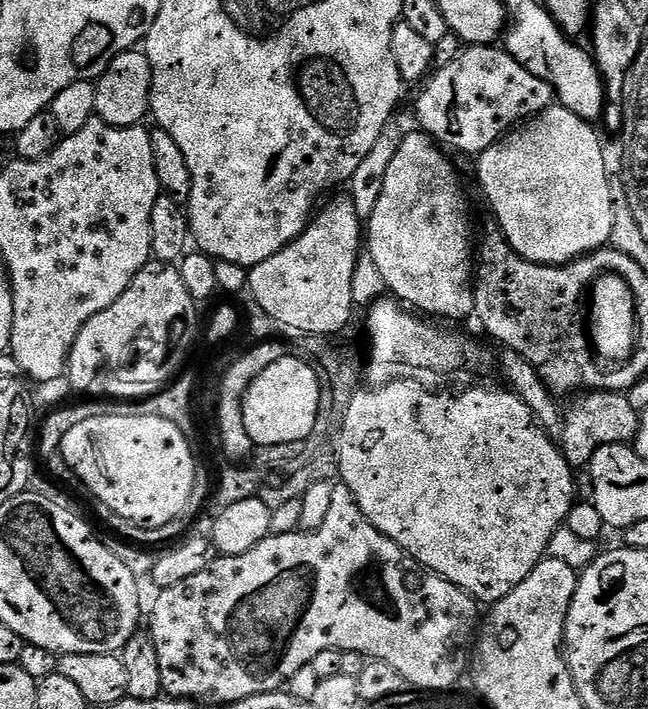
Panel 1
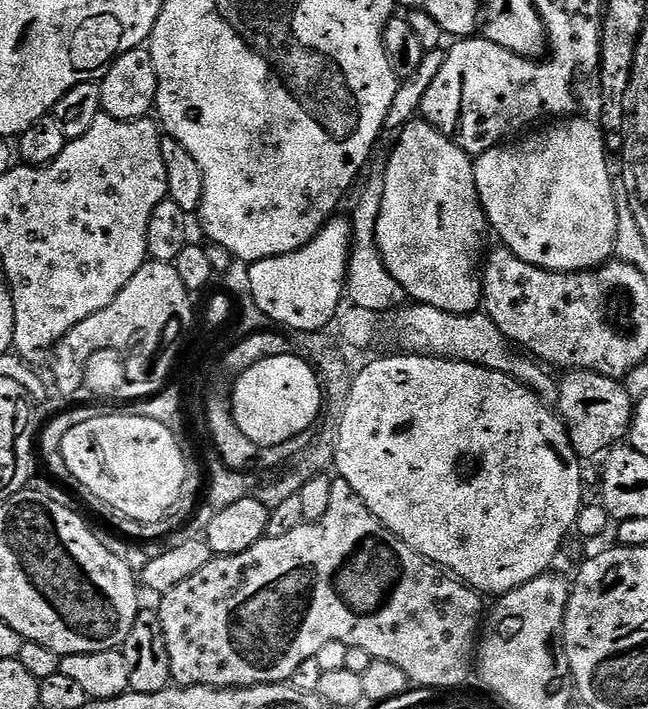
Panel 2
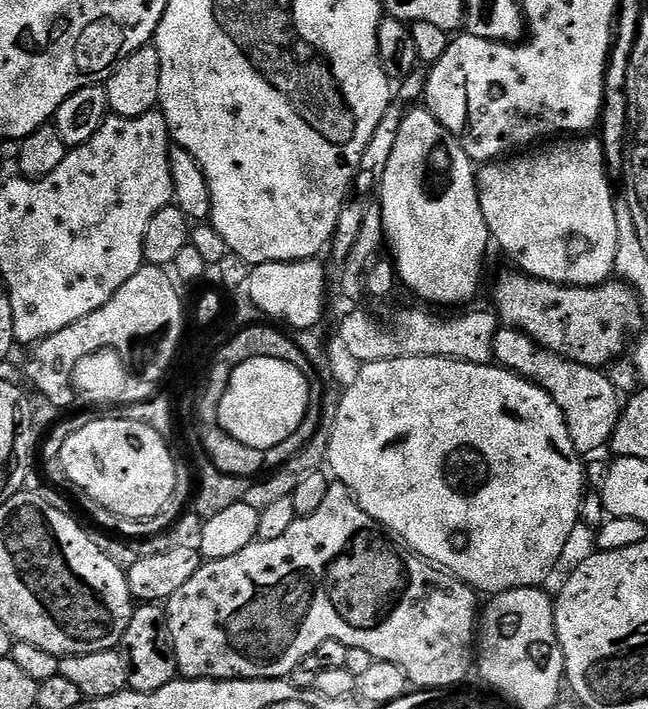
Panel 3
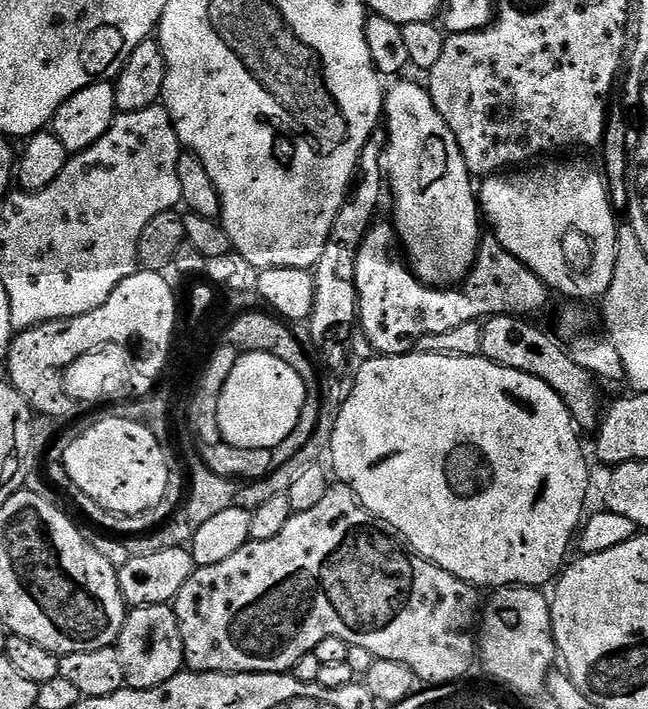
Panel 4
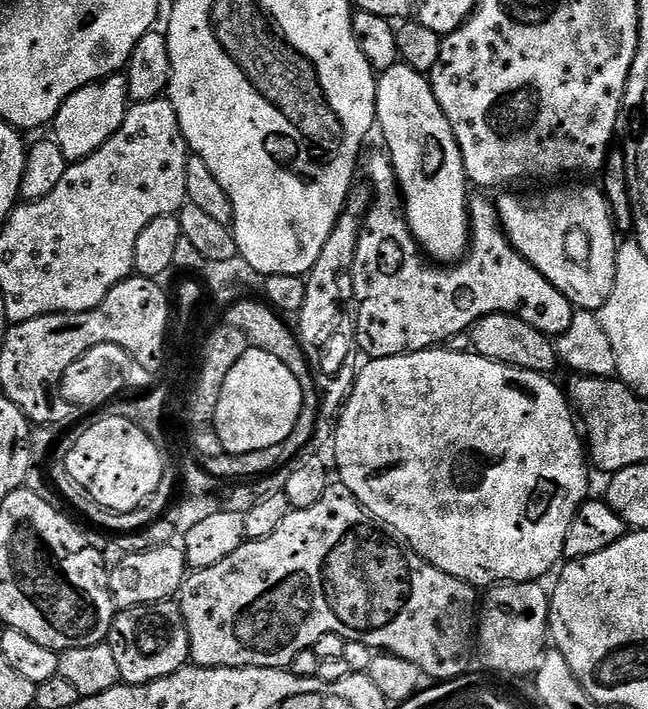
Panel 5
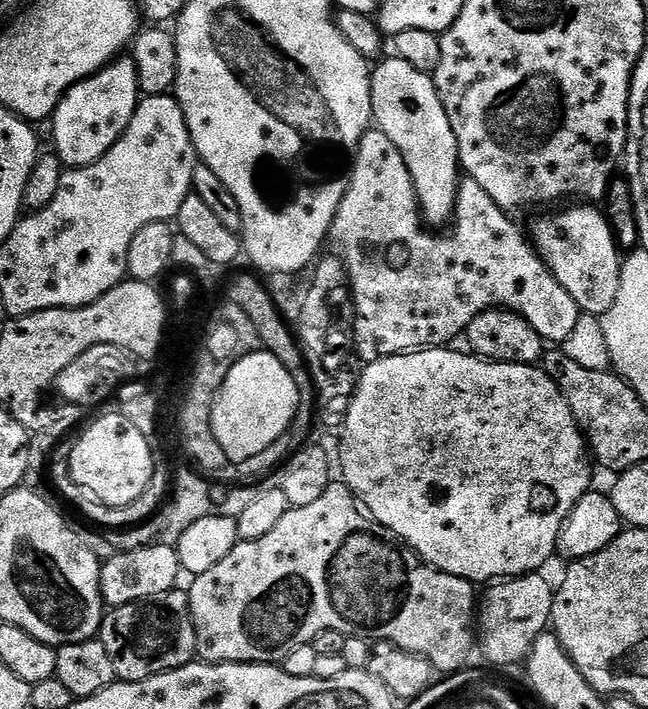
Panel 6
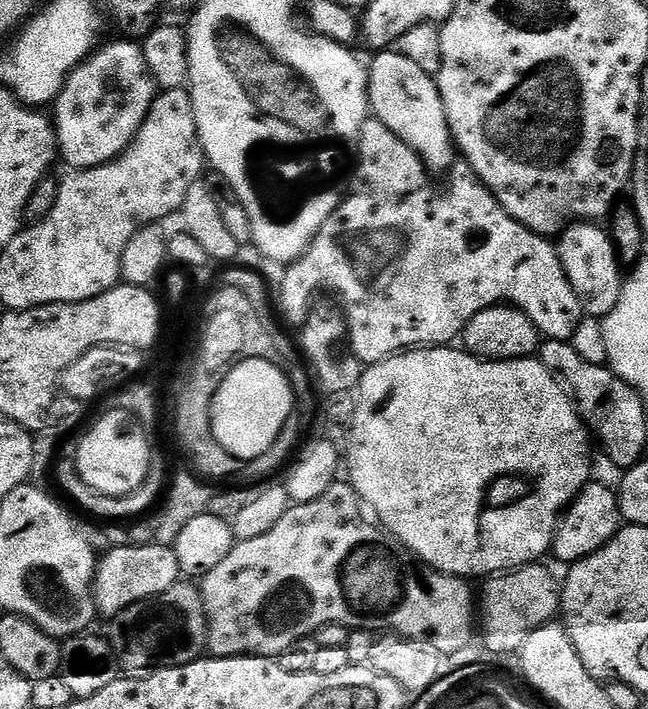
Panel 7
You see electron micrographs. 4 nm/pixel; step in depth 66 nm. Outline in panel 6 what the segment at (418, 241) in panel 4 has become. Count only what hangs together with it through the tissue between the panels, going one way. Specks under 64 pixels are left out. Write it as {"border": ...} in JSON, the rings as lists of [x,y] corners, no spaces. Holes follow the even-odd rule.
{"border":[[[381,59],[381,64],[377,68],[375,65],[370,72],[372,119],[379,132],[386,134],[386,138],[398,146],[398,154],[402,154],[406,170],[410,170],[425,221],[432,226],[447,225],[456,210],[456,195],[462,179],[458,142],[450,118],[446,118],[435,79],[427,72],[414,70],[410,62],[391,59]]]}

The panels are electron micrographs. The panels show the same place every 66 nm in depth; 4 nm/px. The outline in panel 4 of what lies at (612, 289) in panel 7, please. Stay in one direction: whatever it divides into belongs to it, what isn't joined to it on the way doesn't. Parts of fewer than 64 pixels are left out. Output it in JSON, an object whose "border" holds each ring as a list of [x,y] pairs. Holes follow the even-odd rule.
{"border":[[[548,164],[545,166],[545,168],[534,169],[533,172],[524,172],[524,171],[528,171],[528,170],[517,171],[517,172],[520,172],[517,174],[517,176],[508,176],[512,174],[493,174],[487,177],[487,179],[485,179],[483,183],[481,183],[484,185],[482,186],[479,185],[478,203],[480,205],[480,211],[482,213],[483,219],[486,221],[487,227],[488,227],[488,224],[490,227],[492,227],[492,228],[489,228],[491,235],[495,236],[496,241],[498,241],[498,243],[500,243],[500,245],[503,246],[507,252],[509,252],[510,254],[514,254],[514,258],[518,258],[518,262],[522,262],[524,265],[526,265],[526,267],[528,267],[528,269],[532,271],[532,273],[535,274],[536,277],[538,277],[538,279],[541,280],[541,282],[543,282],[543,284],[548,285],[549,289],[551,289],[553,293],[561,292],[562,295],[569,296],[569,298],[572,299],[572,302],[580,302],[576,300],[599,301],[610,290],[610,282],[614,282],[614,262],[616,261],[616,230],[618,227],[618,219],[616,220],[617,213],[614,211],[612,207],[612,199],[608,197],[608,186],[603,175],[601,175],[601,173],[597,171],[597,169],[595,172],[594,169],[583,168],[583,166],[580,164]]]}

